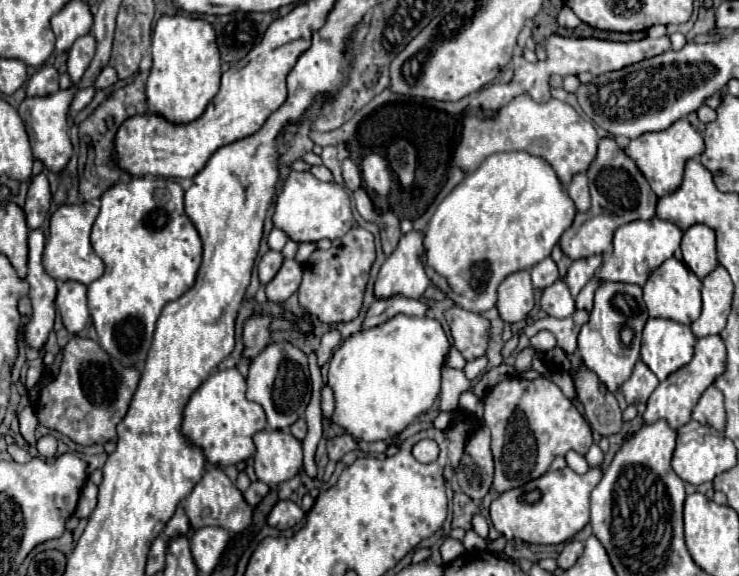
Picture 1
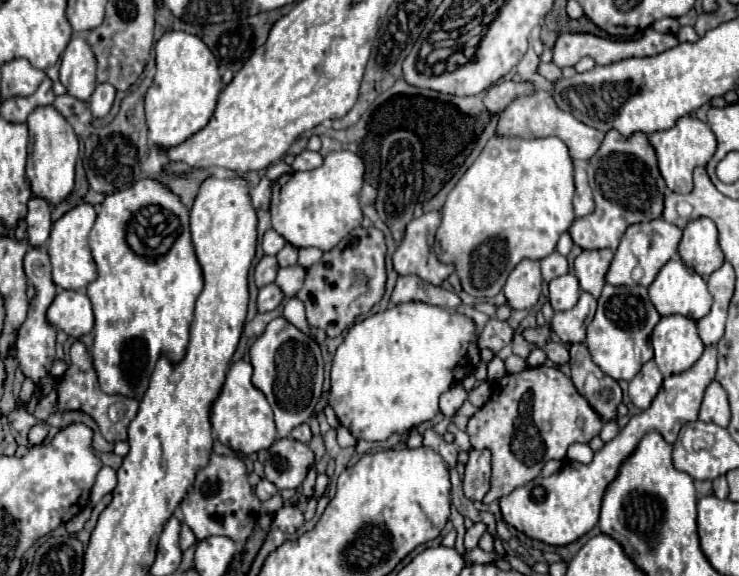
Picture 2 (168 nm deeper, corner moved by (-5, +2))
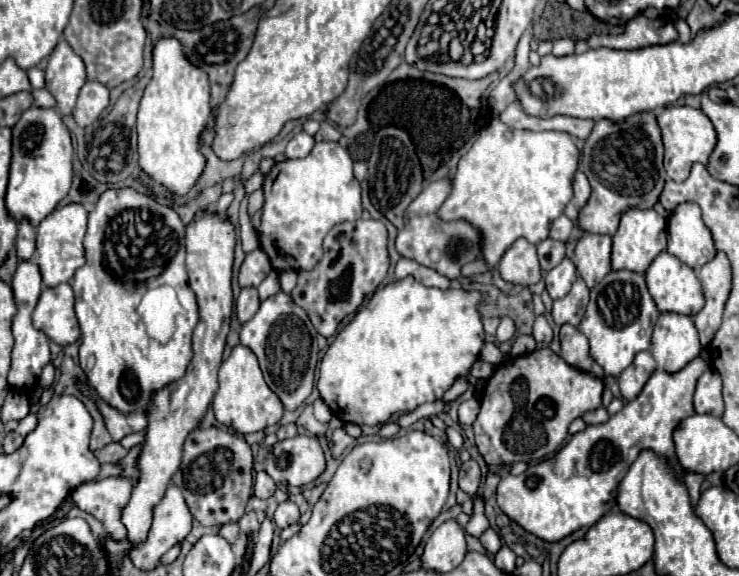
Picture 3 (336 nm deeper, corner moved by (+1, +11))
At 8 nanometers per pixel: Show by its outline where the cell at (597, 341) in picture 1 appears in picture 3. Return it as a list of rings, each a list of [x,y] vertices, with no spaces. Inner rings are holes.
[[[612,270],[590,290],[590,302],[578,328],[590,340],[590,356],[604,368],[604,374],[618,376],[632,364],[638,352],[650,348],[656,314],[660,312],[644,284],[644,276],[638,272]]]

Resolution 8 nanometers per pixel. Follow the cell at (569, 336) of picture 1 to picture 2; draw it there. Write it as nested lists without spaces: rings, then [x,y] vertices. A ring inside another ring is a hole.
[[[582,293],[572,309],[554,313],[550,325],[564,343],[582,343],[586,337],[586,327],[594,319],[596,308],[597,300],[590,293]]]

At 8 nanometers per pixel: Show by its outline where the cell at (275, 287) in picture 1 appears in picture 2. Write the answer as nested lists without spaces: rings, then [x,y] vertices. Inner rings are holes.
[[[272,283],[272,285],[266,285],[260,289],[258,293],[258,311],[272,311],[276,309],[282,301],[286,299],[286,295],[282,293],[282,289]]]

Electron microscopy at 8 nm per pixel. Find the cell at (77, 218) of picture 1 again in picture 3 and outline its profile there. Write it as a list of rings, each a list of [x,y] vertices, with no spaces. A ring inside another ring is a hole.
[[[66,204],[62,208],[56,208],[52,214],[48,214],[36,232],[36,256],[34,262],[40,268],[42,284],[48,288],[54,288],[62,282],[68,282],[74,272],[86,262],[84,260],[84,246],[82,238],[86,234],[86,210],[82,204]]]

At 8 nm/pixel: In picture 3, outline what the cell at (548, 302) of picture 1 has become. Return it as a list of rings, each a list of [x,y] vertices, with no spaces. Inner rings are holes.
[[[564,258],[556,268],[552,268],[548,274],[546,274],[546,290],[548,294],[558,300],[562,296],[568,294],[568,288],[574,284],[576,280],[576,266],[570,258]]]

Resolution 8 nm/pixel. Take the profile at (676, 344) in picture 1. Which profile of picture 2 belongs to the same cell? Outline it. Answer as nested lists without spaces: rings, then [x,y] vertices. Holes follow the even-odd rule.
[[[668,315],[652,331],[654,361],[662,375],[674,375],[690,369],[704,353],[696,321],[682,315]]]

